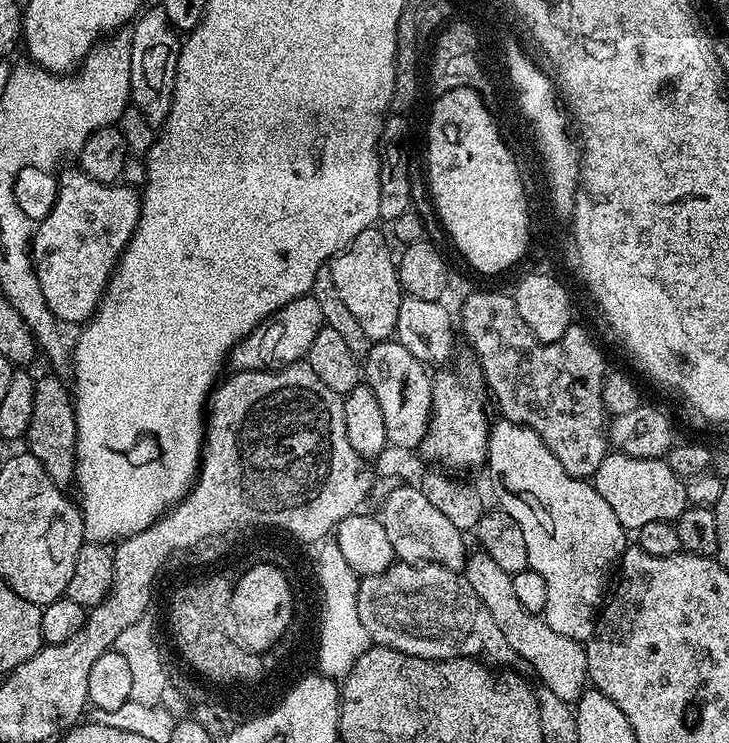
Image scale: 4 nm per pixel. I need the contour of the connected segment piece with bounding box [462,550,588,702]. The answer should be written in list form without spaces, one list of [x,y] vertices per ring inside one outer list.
[[[476,550],[469,555],[463,569],[462,575],[468,579],[470,586],[474,586],[474,594],[486,602],[486,610],[494,617],[498,630],[506,637],[506,642],[516,651],[521,661],[525,660],[530,667],[536,671],[539,683],[548,688],[558,698],[569,702],[580,699],[581,694],[586,691],[588,680],[588,663],[584,653],[585,645],[579,640],[571,640],[550,630],[543,615],[526,610],[522,602],[514,595],[514,582],[512,573],[502,570],[483,550]]]

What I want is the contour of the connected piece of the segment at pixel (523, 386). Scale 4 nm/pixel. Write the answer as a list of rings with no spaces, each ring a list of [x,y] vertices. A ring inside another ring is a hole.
[[[504,290],[470,293],[460,308],[460,316],[458,312],[458,324],[459,327],[460,324],[464,327],[464,332],[476,351],[474,360],[480,365],[487,391],[496,395],[496,404],[500,407],[499,415],[538,433],[546,446],[550,446],[554,458],[562,462],[562,470],[566,470],[566,474],[579,480],[588,480],[594,475],[598,466],[602,466],[602,458],[610,451],[604,407],[605,349],[598,343],[597,337],[591,332],[592,337],[580,322],[574,322],[560,340],[542,343],[532,333],[530,326],[522,322],[522,314],[518,314],[516,304],[504,299]]]

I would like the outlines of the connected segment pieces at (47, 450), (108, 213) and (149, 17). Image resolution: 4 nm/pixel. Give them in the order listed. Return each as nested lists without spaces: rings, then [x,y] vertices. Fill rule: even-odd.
[[[56,376],[35,377],[34,386],[34,414],[30,414],[30,426],[26,437],[26,450],[38,462],[42,462],[42,470],[50,474],[50,478],[62,490],[67,489],[76,479],[76,445],[78,443],[78,425],[76,422],[76,405],[74,403],[73,393]]]
[[[72,166],[59,173],[60,189],[54,202],[54,210],[35,225],[32,234],[32,263],[40,283],[40,293],[46,298],[46,306],[65,325],[83,325],[91,320],[100,304],[103,292],[108,289],[108,280],[120,263],[120,256],[126,250],[130,238],[136,233],[140,221],[141,193],[135,187],[123,182],[103,184],[94,182],[79,166]]]
[[[159,6],[145,7],[138,19],[131,25],[132,30],[132,65],[130,82],[132,83],[131,103],[136,105],[152,129],[159,129],[170,114],[174,98],[176,71],[181,37],[172,23],[166,18],[166,10]]]

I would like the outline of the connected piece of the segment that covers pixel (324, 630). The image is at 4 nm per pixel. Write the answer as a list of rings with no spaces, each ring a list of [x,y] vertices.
[[[324,542],[319,545],[320,553],[316,556],[316,580],[320,583],[320,592],[324,595],[324,609],[320,612],[320,668],[319,671],[329,678],[343,678],[354,666],[354,662],[370,646],[366,626],[358,618],[358,586],[360,580],[354,570],[342,558],[335,542]]]

